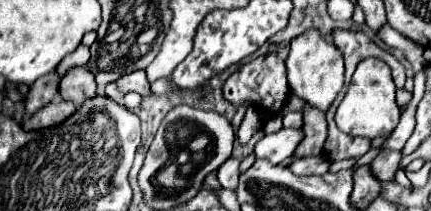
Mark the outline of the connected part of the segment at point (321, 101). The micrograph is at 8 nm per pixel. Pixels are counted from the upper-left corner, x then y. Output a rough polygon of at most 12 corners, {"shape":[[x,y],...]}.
{"shape":[[305,31],[287,57],[289,93],[327,111],[343,87],[343,55]]}

